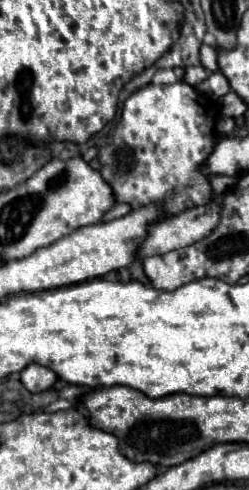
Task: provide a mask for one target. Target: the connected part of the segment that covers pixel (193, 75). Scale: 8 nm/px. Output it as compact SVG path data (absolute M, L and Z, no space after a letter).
M187 67L183 79L185 79L185 83L189 83L189 85L197 85L197 83L201 83L207 75L209 75L209 73L207 73L203 67Z

